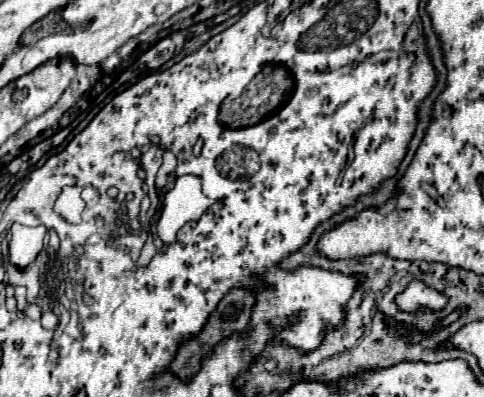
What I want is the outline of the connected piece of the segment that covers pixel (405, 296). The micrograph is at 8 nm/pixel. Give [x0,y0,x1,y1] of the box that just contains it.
[394,280,448,312]

